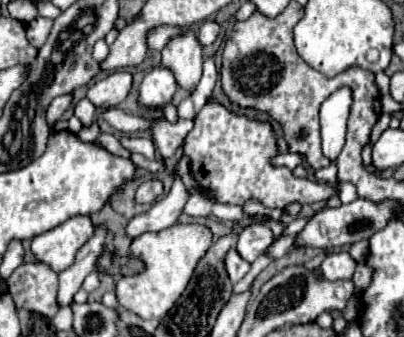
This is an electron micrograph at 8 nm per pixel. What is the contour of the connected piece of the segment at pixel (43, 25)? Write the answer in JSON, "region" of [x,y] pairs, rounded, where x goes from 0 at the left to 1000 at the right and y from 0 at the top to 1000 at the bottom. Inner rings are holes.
{"region":[[[104,47],[84,53],[84,65],[74,65],[74,71],[64,77],[69,125],[74,125],[79,136],[99,142],[99,136],[114,125],[114,113],[119,113],[119,101],[124,101],[124,89],[129,89],[129,71],[134,71],[134,65],[129,65],[124,53],[104,53]]]}

